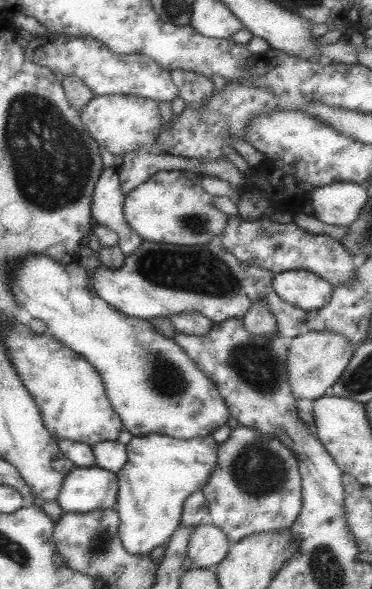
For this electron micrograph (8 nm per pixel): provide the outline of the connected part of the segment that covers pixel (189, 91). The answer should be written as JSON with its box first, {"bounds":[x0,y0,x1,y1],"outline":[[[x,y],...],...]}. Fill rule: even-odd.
{"bounds":[169,69,216,109],"outline":[[[172,69],[169,73],[170,80],[178,89],[178,96],[187,108],[200,109],[216,90],[214,83],[199,73],[191,73],[184,69]]]}

